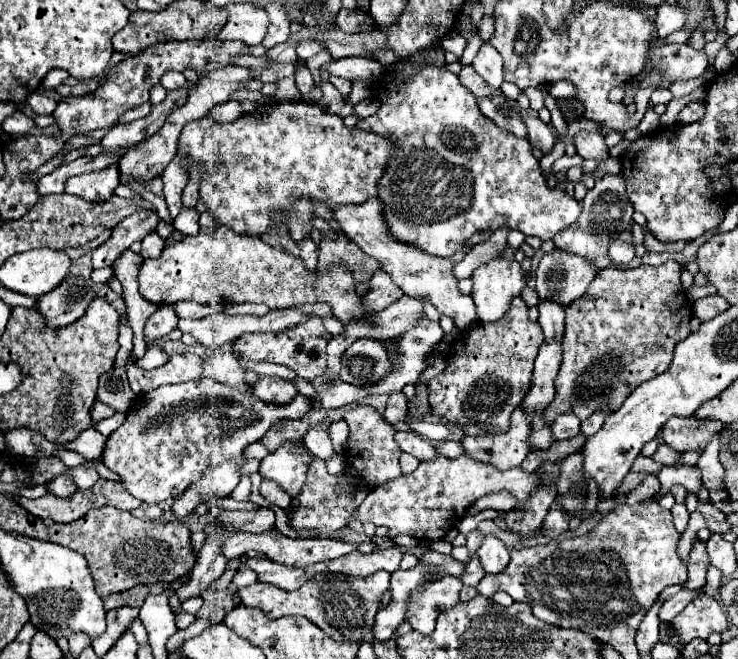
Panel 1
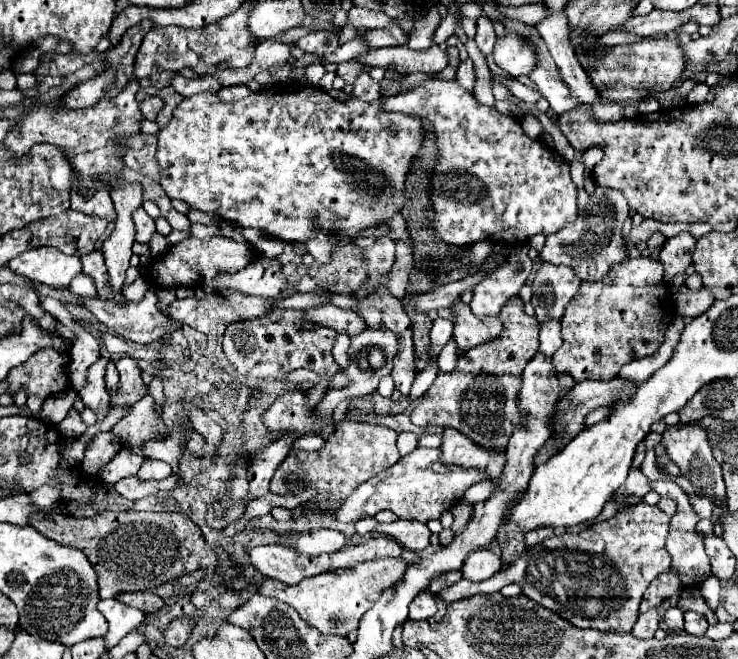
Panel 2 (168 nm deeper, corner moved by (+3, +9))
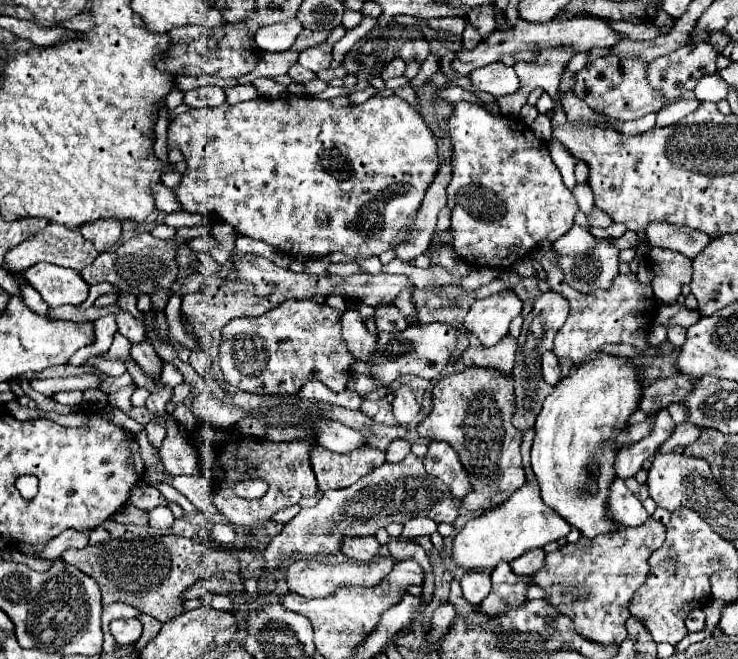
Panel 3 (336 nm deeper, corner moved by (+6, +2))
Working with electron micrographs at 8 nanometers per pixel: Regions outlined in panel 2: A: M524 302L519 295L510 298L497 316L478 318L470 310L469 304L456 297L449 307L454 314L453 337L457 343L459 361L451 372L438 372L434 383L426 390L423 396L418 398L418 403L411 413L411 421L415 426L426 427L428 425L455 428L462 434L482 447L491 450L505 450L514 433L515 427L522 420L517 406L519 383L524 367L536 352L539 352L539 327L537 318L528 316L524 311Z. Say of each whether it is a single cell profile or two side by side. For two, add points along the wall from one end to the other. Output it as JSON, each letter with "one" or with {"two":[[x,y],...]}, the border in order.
{"A":{"two":[[496,317],[501,321],[500,332],[495,337],[460,354]]}}

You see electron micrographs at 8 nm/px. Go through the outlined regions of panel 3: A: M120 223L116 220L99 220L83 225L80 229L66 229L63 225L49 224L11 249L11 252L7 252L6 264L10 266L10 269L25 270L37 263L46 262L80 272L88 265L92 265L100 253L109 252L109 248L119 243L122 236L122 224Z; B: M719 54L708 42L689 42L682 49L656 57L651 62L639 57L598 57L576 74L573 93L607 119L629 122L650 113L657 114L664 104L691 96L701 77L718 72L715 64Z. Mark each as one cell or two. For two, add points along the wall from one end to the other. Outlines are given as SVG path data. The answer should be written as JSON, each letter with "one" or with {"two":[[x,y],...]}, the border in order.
{"A":{"two":[[80,229],[79,232],[99,253]]},"B":{"two":[[648,62],[645,72],[646,81],[651,90],[664,103]]}}

